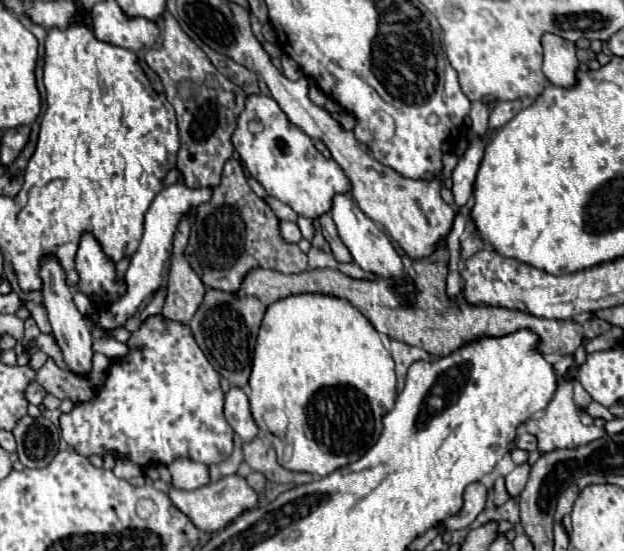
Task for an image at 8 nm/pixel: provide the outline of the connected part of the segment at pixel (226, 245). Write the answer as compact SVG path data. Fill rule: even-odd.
M228 159L222 171L222 183L214 189L212 199L194 209L196 223L192 225L190 241L184 251L190 267L200 275L202 283L210 289L232 291L240 289L240 283L248 271L256 267L274 269L280 273L300 273L308 267L308 257L296 243L286 243L280 235L280 219L256 197L248 187L244 171L236 159Z

